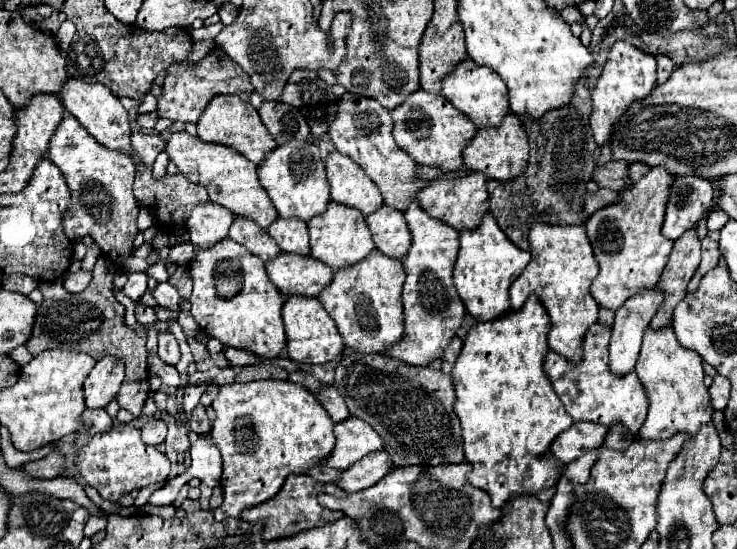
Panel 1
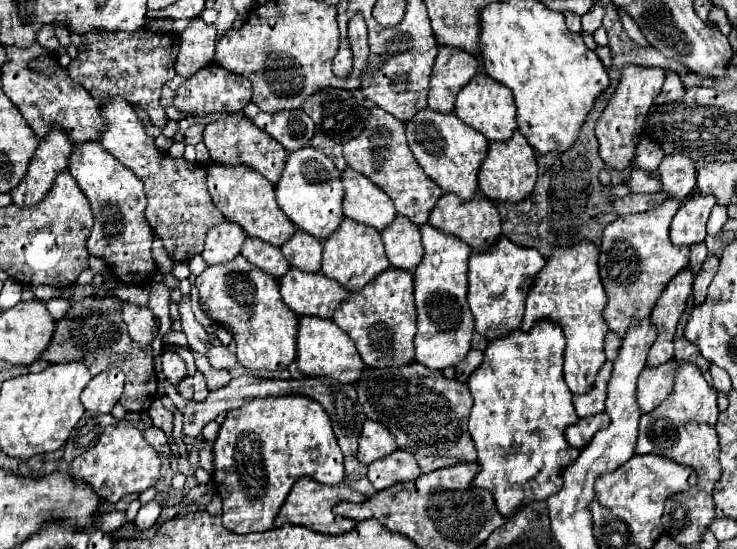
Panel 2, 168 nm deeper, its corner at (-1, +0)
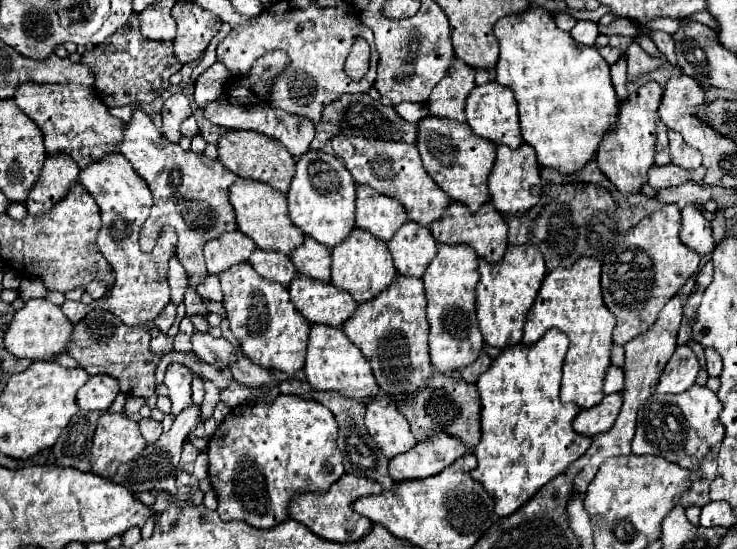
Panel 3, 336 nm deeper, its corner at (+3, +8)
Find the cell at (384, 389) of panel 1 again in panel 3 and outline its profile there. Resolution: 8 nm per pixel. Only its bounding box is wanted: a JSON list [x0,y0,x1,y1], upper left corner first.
[397,372,481,448]

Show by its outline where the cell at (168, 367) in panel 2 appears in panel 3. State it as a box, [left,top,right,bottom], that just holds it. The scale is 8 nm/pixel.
[165,364,193,416]

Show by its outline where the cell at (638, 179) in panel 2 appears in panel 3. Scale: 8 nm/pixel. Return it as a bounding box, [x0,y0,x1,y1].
[649,164,705,190]

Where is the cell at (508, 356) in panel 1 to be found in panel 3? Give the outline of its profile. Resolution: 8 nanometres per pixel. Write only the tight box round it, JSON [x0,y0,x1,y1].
[471,330,591,516]

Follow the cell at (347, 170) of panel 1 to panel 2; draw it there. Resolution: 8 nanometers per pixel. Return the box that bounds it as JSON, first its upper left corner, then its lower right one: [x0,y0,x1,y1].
[341,168,395,230]

